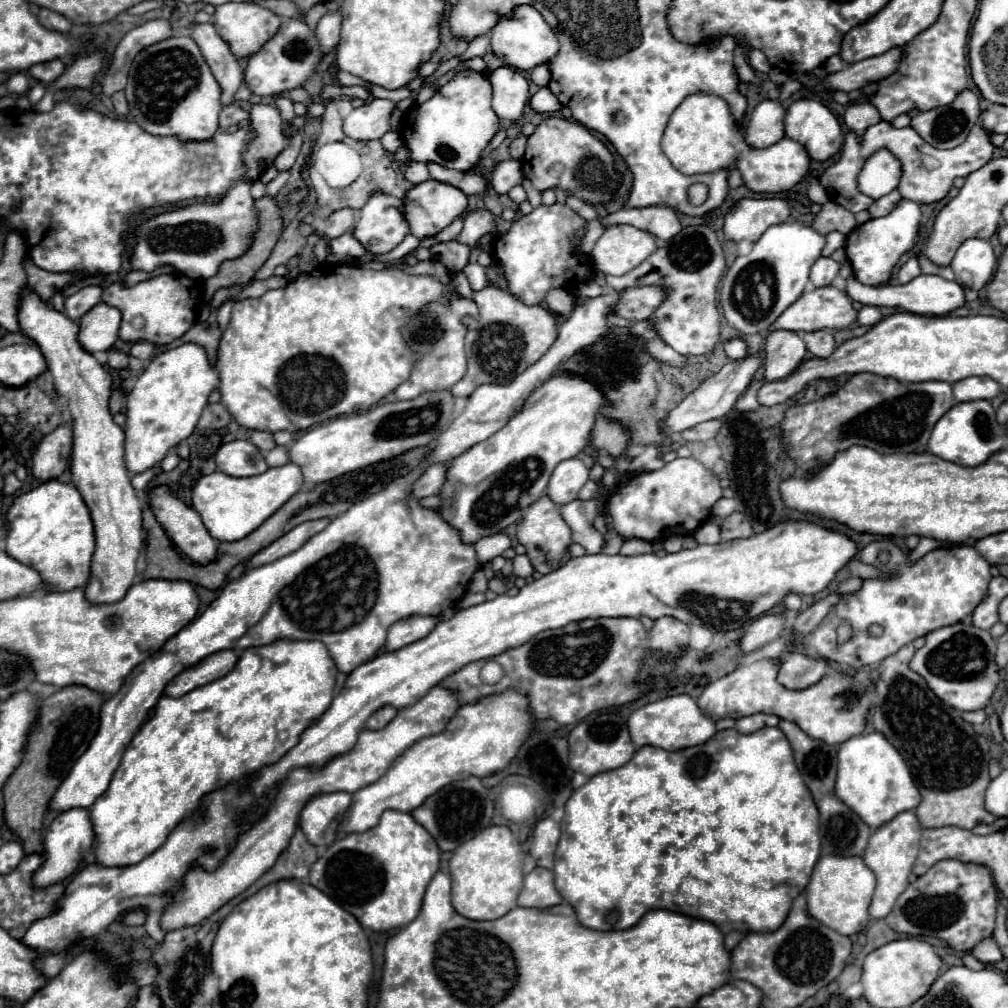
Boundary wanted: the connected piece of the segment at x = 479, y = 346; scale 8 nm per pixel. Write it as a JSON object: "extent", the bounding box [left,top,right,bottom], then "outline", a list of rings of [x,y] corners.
{"extent":[450,285,558,397],"outline":[[[488,285],[482,291],[472,295],[472,301],[478,307],[480,327],[466,333],[466,357],[468,371],[466,375],[450,389],[454,397],[468,397],[480,383],[510,383],[520,371],[536,363],[544,351],[556,341],[558,321],[542,305],[524,307],[518,299],[512,299],[508,291],[502,291],[494,285]]]}

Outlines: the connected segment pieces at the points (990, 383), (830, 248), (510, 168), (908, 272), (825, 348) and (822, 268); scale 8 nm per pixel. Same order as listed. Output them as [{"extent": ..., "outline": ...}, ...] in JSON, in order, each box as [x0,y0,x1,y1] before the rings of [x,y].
[{"extent":[952,377,1002,401],"outline":[[[966,377],[952,385],[956,401],[974,401],[974,399],[994,399],[1002,387],[990,377]]]},{"extent":[822,231,846,255],"outline":[[[832,231],[826,235],[826,247],[822,249],[822,255],[832,255],[836,249],[840,249],[840,245],[844,247],[844,239],[846,235],[838,233],[838,231]]]},{"extent":[492,161,522,195],"outline":[[[500,161],[494,169],[492,169],[492,189],[498,195],[506,195],[512,187],[522,183],[522,169],[520,169],[520,161]]]},{"extent":[898,255,922,283],"outline":[[[912,255],[912,257],[908,257],[904,263],[902,263],[902,267],[900,267],[900,271],[898,271],[898,283],[908,283],[908,281],[912,281],[914,277],[918,277],[922,271],[920,271],[920,265],[918,265],[918,259]]]},{"extent":[804,331,834,355],"outline":[[[814,331],[804,335],[804,343],[812,355],[832,355],[834,339],[830,331]]]},{"extent":[810,257,840,287],"outline":[[[820,257],[810,269],[810,281],[816,287],[826,287],[834,281],[838,271],[840,271],[840,265],[832,257]]]}]

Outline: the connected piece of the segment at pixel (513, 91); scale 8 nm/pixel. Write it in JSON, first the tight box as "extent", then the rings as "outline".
{"extent":[488,67,530,125],"outline":[[[500,67],[492,71],[488,75],[488,81],[492,85],[492,109],[496,111],[496,115],[510,125],[518,123],[530,97],[528,81],[520,71],[512,67]]]}

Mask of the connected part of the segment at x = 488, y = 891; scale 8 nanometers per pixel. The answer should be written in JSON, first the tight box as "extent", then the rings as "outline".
{"extent":[448,825,524,921],"outline":[[[504,825],[486,827],[476,837],[472,837],[468,843],[462,843],[454,851],[448,865],[450,865],[450,877],[452,877],[452,905],[462,917],[476,919],[476,921],[492,921],[492,919],[506,915],[508,911],[512,911],[516,907],[516,899],[518,899],[522,881],[524,881],[522,849],[520,849],[518,839],[514,837],[514,833],[508,827],[504,827]]]}

